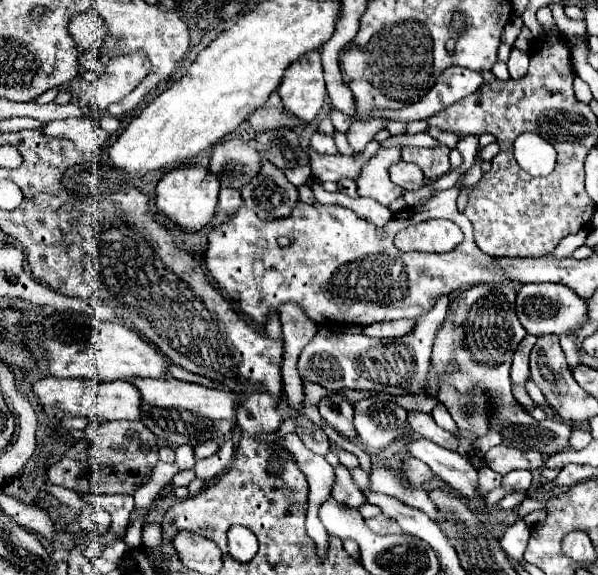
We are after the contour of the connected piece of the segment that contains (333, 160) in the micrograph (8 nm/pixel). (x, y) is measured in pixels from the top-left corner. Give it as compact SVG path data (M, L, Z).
M375 141L367 145L367 149L359 157L347 157L347 155L317 155L309 147L311 155L311 173L319 181L339 181L341 177L357 179L361 165L379 149Z

